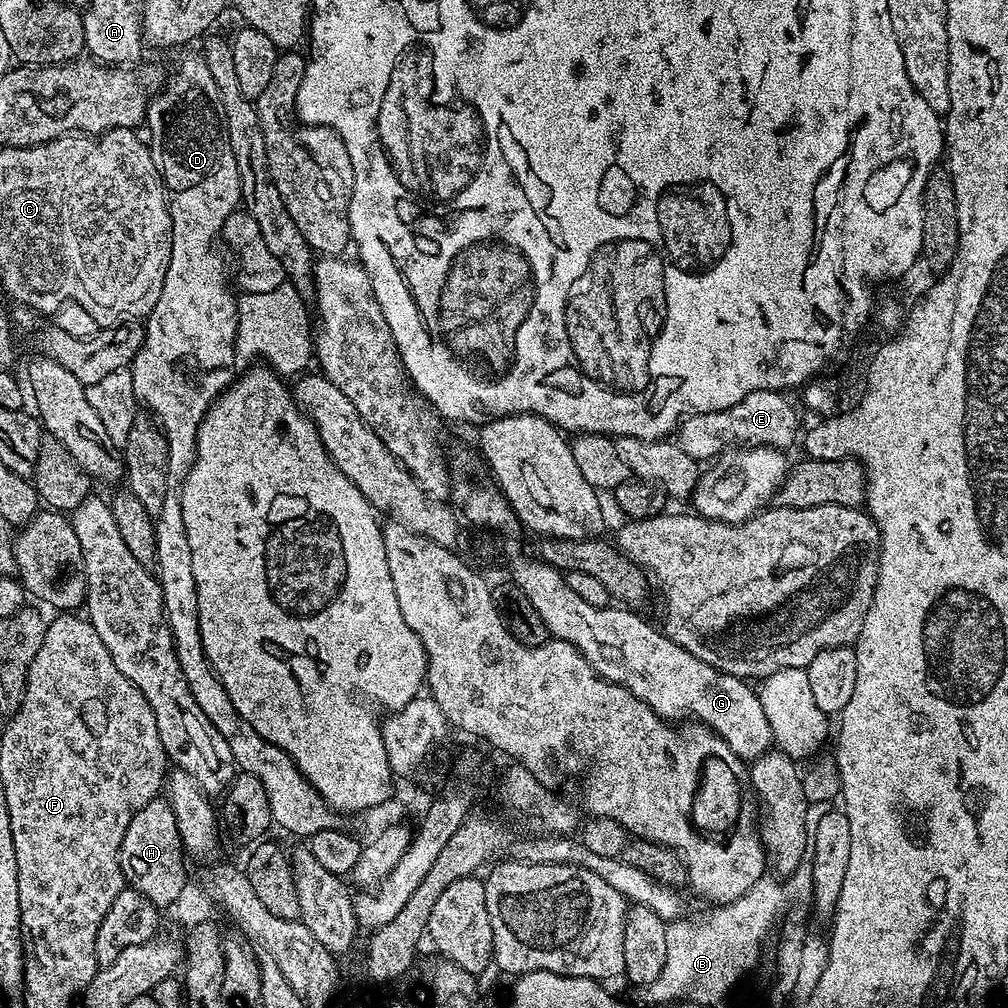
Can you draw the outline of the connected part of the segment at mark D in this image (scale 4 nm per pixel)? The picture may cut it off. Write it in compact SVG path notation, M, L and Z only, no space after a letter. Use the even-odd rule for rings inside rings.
M199 55L188 56L176 68L176 73L172 77L167 77L162 89L151 97L147 108L146 129L148 128L147 139L150 141L154 166L160 172L160 177L164 180L164 190L168 194L168 209L172 219L172 249L170 250L170 266L166 266L166 282L162 282L162 295L154 306L154 310L146 317L144 329L144 344L138 350L138 354L132 360L130 371L134 382L134 394L141 405L144 404L149 413L154 417L160 429L164 431L164 437L168 443L168 479L172 482L183 480L188 473L188 467L192 465L192 459L196 456L196 432L200 424L204 421L204 416L210 410L210 406L217 400L220 393L228 389L232 383L233 373L228 373L228 367L236 364L236 302L237 297L234 293L233 285L230 283L230 272L224 269L224 260L220 257L220 252L212 248L212 243L224 231L226 218L230 218L232 212L237 211L240 199L240 179L238 178L238 165L234 162L234 154L230 154L228 140L224 136L224 126L222 123L222 113L220 111L220 91L206 66L206 62Z

